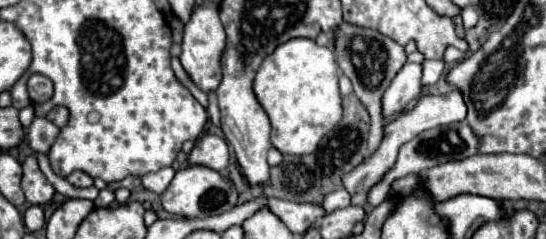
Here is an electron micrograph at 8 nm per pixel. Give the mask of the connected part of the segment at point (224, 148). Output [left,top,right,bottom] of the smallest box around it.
[189,133,229,171]

